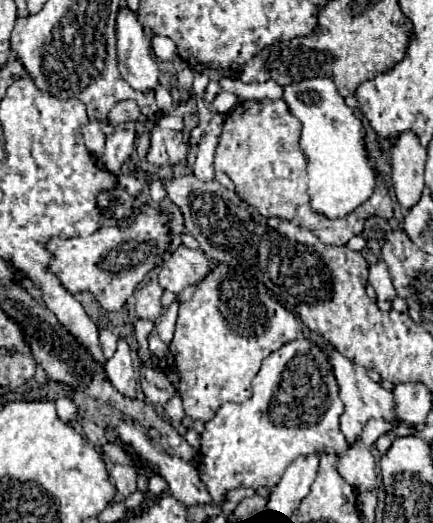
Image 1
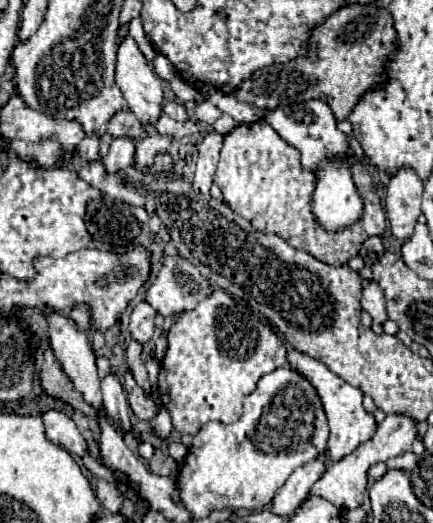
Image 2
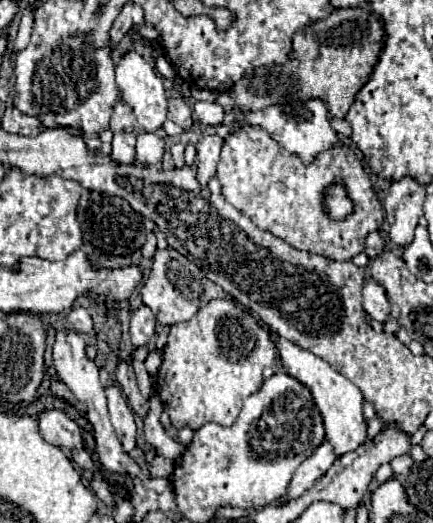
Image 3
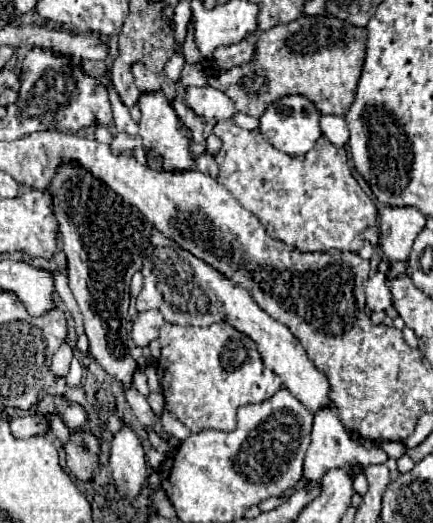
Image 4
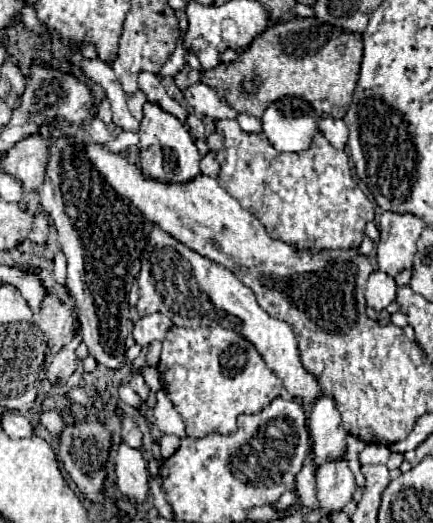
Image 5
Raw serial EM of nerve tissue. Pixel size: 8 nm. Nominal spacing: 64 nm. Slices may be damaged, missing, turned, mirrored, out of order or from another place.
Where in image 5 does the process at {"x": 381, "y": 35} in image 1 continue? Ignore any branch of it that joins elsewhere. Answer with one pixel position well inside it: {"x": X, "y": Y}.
{"x": 304, "y": 58}

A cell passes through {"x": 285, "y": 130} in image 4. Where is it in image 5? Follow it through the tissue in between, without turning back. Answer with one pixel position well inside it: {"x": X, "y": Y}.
{"x": 290, "y": 125}

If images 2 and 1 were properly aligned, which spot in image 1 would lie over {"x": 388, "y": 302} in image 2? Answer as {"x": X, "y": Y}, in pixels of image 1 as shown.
{"x": 395, "y": 278}

